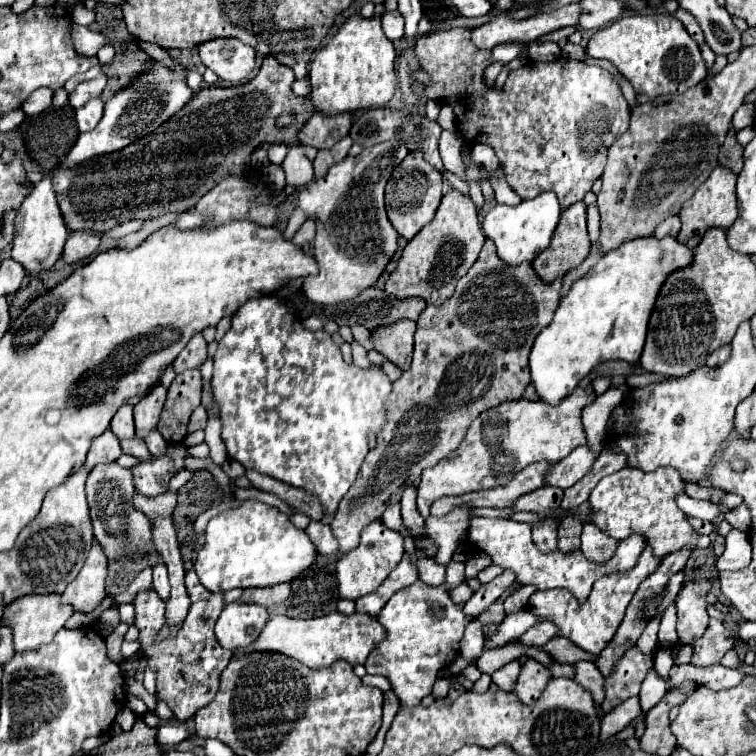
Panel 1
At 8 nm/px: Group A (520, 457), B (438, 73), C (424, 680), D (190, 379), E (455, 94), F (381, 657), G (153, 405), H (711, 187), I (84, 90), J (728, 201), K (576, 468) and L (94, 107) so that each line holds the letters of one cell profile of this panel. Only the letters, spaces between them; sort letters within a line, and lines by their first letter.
A
B E
C F
D
G
H J
I
K
L

